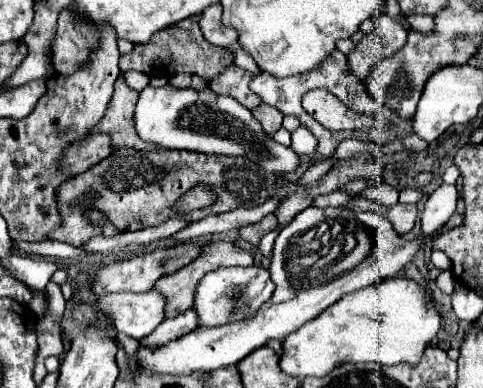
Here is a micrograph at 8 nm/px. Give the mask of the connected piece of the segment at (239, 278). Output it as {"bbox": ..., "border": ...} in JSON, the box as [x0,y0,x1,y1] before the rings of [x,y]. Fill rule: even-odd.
{"bbox":[192,266,274,328],"border":[[[248,266],[248,268],[218,268],[214,272],[208,272],[200,286],[196,286],[196,296],[192,310],[198,314],[198,326],[200,328],[212,328],[220,324],[240,322],[258,312],[258,308],[272,298],[274,282],[270,280],[270,274],[266,268],[260,266]]]}

